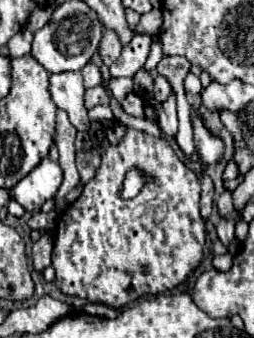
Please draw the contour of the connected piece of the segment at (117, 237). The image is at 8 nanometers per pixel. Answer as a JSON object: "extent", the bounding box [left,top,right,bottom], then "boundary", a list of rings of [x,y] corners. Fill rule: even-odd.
{"extent":[52,129,204,307],"boundary":[[[128,129],[120,143],[108,143],[94,179],[84,185],[80,197],[70,203],[58,219],[52,249],[52,265],[56,269],[54,283],[70,297],[108,307],[122,307],[140,299],[142,295],[158,295],[178,287],[202,261],[204,221],[198,211],[200,193],[202,185],[198,177],[174,155],[164,139]],[[132,167],[142,169],[154,179],[144,185],[138,197],[124,201],[120,199],[122,179]]]}

